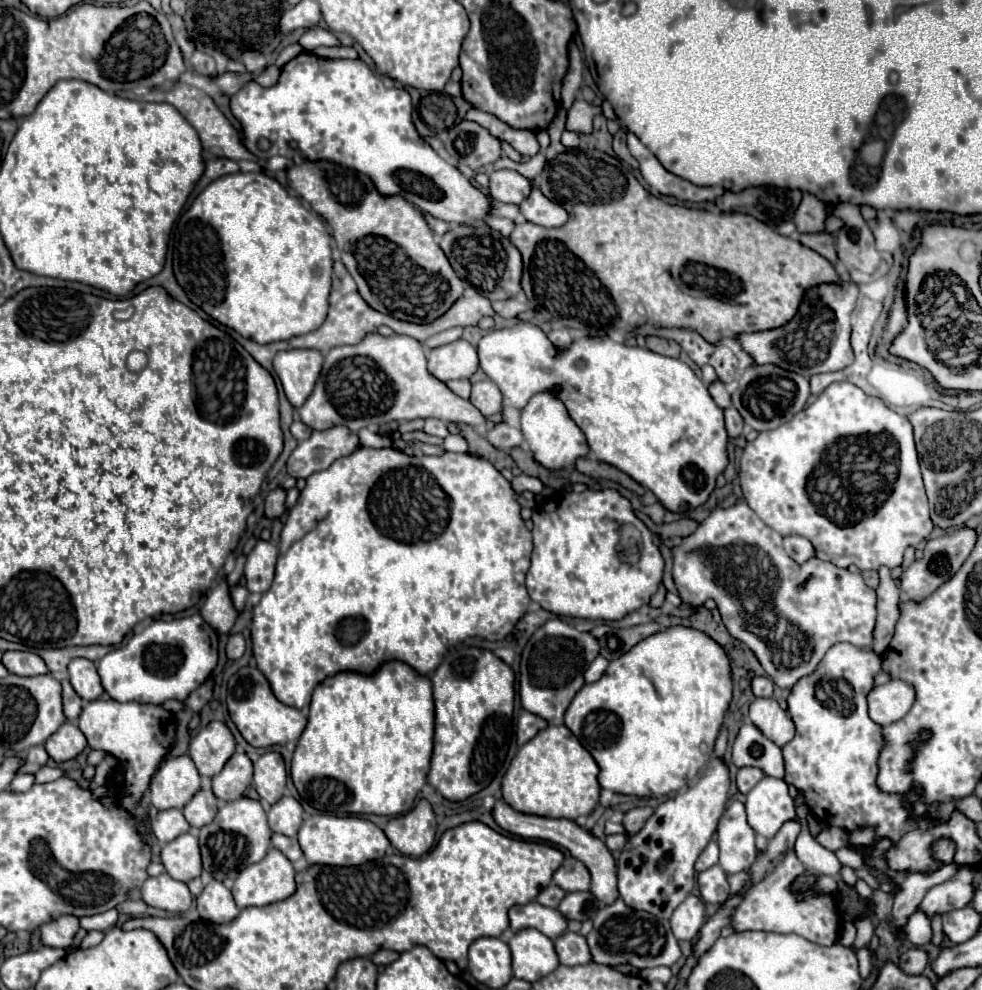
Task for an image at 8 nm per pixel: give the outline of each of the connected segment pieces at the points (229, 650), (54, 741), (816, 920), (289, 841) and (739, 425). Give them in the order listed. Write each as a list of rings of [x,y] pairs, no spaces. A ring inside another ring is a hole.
[[[240,634],[230,636],[228,646],[226,646],[226,656],[228,656],[230,660],[238,660],[238,658],[244,654],[244,648],[246,648],[246,644],[244,644],[244,636],[240,636]]]
[[[64,722],[46,740],[46,752],[54,762],[66,762],[66,760],[78,756],[84,748],[86,748],[86,738],[84,738],[82,730],[72,722]]]
[[[794,848],[786,852],[782,862],[760,882],[752,882],[748,870],[742,870],[738,874],[728,876],[730,882],[730,898],[742,894],[742,902],[736,906],[736,910],[730,916],[730,926],[734,932],[746,932],[746,930],[764,930],[764,932],[778,932],[778,934],[798,934],[814,944],[820,946],[832,946],[836,944],[840,936],[840,914],[836,908],[834,892],[838,888],[836,880],[826,874],[816,874],[808,870],[796,856]],[[800,874],[814,874],[816,882],[812,890],[806,892],[794,892],[792,882]]]
[[[272,834],[272,846],[276,846],[290,862],[296,862],[296,860],[300,860],[304,856],[298,840],[296,838],[288,838],[284,834]]]
[[[730,406],[730,408],[724,410],[724,416],[726,416],[726,430],[728,430],[728,436],[730,436],[730,438],[740,436],[742,430],[744,430],[744,420],[742,420],[742,416],[738,414],[738,410],[736,410],[734,406]]]

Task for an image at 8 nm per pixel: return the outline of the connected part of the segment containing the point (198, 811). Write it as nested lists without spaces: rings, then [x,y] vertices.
[[[202,788],[200,792],[194,794],[194,798],[184,806],[184,818],[188,820],[190,826],[194,828],[202,828],[208,822],[212,822],[212,818],[216,816],[218,810],[218,798],[214,796],[214,792],[210,788]]]

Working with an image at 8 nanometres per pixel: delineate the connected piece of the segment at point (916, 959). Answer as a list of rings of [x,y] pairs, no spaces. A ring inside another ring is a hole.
[[[910,948],[900,956],[900,970],[904,970],[906,974],[922,974],[924,968],[928,964],[928,954],[922,948]]]

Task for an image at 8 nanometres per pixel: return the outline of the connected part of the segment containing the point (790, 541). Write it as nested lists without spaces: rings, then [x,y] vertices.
[[[802,536],[784,538],[784,550],[798,564],[804,564],[806,560],[810,560],[814,556],[814,546]]]

